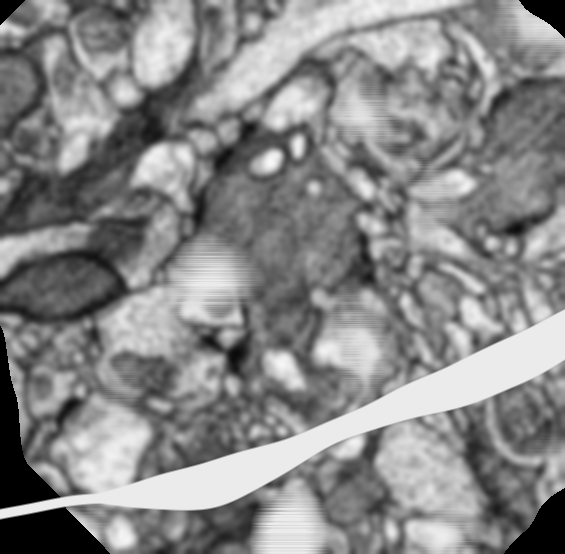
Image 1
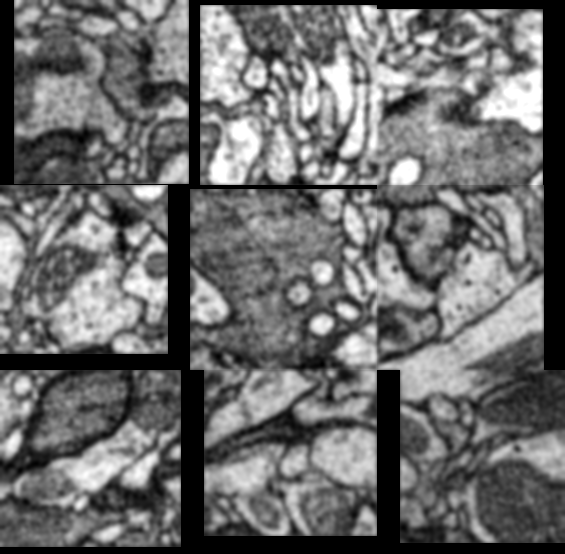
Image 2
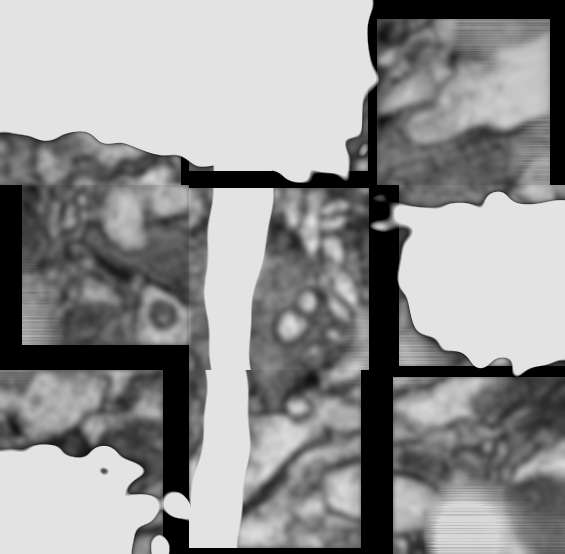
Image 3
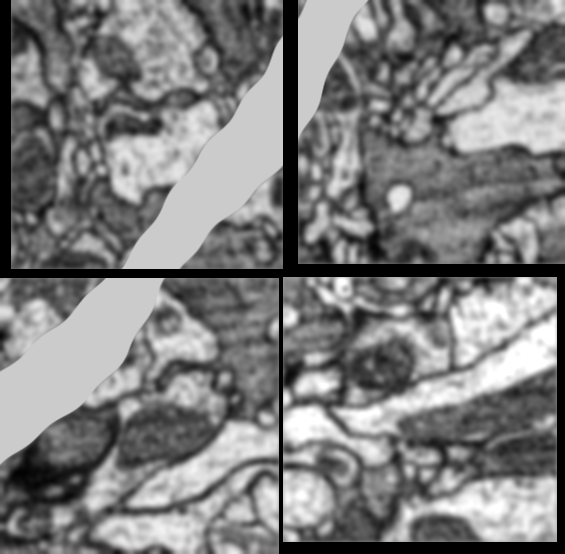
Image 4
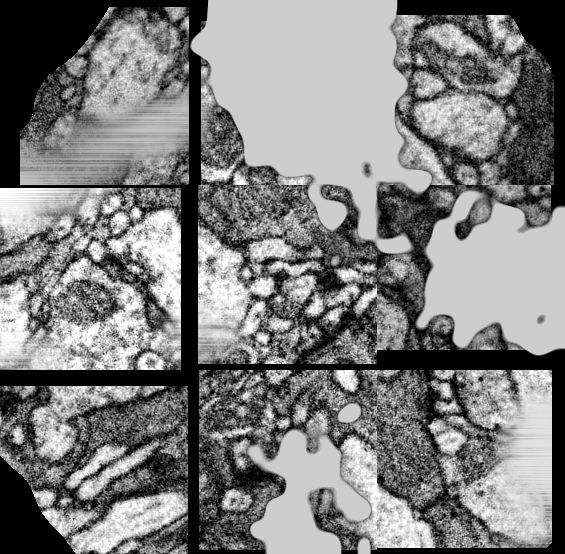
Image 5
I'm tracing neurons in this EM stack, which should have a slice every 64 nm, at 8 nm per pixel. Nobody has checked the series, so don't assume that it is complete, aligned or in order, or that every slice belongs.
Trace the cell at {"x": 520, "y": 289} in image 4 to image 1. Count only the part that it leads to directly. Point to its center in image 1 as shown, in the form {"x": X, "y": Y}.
{"x": 422, "y": 42}

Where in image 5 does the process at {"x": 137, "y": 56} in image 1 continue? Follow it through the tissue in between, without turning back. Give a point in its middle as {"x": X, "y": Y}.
{"x": 473, "y": 124}

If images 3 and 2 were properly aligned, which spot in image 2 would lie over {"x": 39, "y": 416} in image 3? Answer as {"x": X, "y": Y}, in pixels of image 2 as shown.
{"x": 72, "y": 326}

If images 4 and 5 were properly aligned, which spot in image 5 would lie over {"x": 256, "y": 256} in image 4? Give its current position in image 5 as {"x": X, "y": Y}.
{"x": 274, "y": 242}

